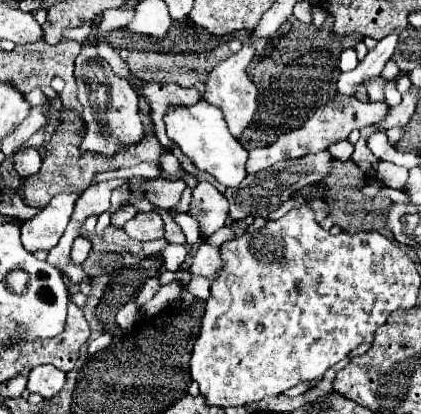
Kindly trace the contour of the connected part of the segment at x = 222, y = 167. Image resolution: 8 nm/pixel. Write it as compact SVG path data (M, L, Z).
M201 99L191 107L169 109L165 113L165 125L167 125L167 137L181 147L181 151L193 161L193 165L197 169L211 173L225 187L239 187L239 183L247 175L245 165L249 159L249 153L229 133L227 123L223 119L221 111L217 111L217 107L203 103L203 99Z

